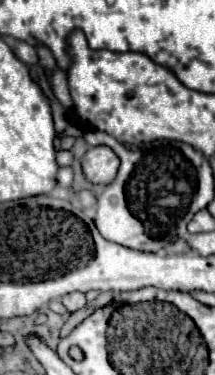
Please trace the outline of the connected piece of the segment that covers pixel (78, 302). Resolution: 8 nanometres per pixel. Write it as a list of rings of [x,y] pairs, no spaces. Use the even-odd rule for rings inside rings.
[[[70,293],[70,295],[64,295],[62,297],[62,303],[64,303],[64,307],[70,313],[74,313],[74,311],[86,307],[86,297],[84,297],[84,293]]]

